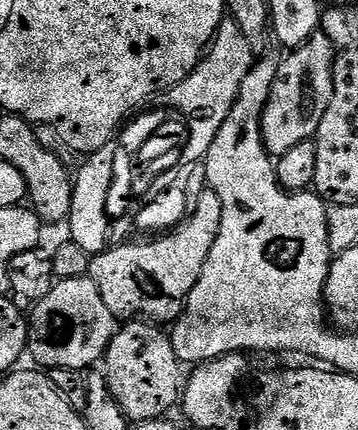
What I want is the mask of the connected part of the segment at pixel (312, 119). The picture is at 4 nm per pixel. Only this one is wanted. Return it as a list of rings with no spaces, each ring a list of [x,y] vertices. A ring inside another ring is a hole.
[[[316,31],[305,44],[290,50],[286,56],[278,66],[261,118],[263,145],[275,159],[293,151],[297,143],[314,138],[335,89],[331,44],[322,31]]]

